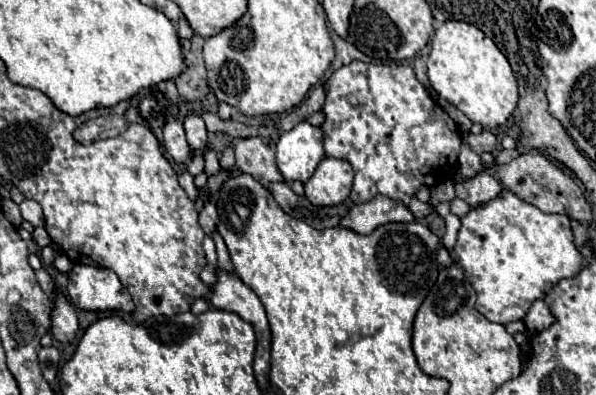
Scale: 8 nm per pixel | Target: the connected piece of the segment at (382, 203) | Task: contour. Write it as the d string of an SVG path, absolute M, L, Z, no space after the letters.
M375 195L367 203L359 203L351 207L351 213L343 217L341 225L347 229L355 229L357 233L371 233L379 225L393 221L415 221L415 215L401 201L389 199L385 195Z

